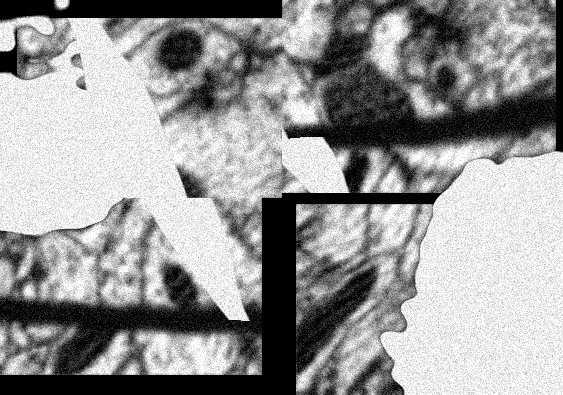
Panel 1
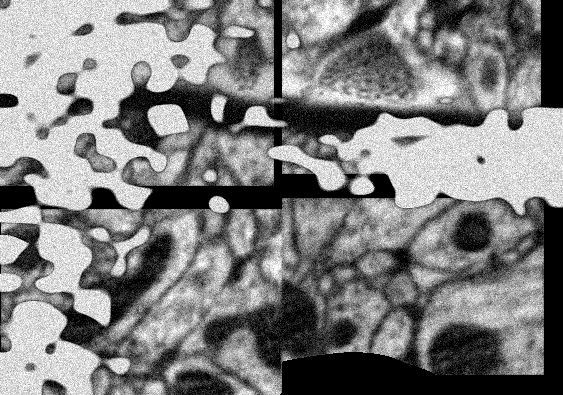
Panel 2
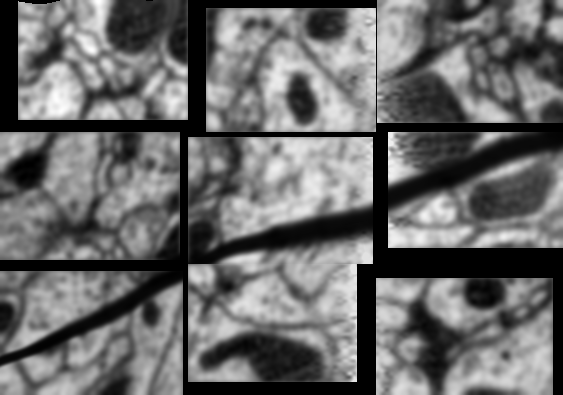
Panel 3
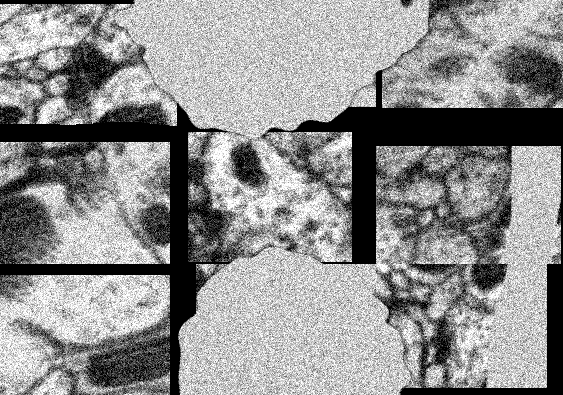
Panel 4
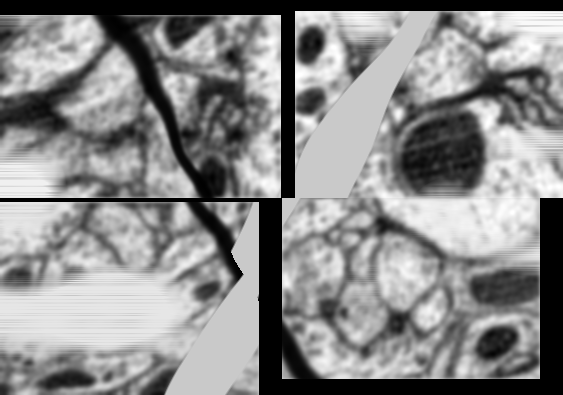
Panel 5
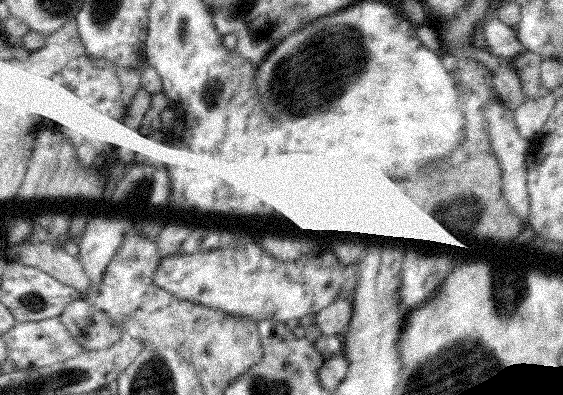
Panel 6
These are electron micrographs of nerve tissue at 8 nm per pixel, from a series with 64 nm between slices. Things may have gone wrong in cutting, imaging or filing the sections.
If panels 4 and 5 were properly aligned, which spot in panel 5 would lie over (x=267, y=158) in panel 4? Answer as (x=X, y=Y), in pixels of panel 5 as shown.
(x=331, y=50)

